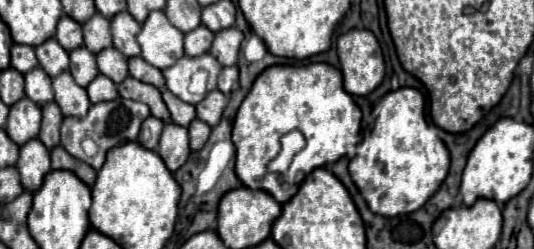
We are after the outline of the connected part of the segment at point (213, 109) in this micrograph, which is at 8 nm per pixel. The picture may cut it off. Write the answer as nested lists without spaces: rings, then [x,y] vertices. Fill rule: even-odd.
[[[211,91],[205,95],[205,99],[195,105],[197,109],[197,119],[205,121],[209,127],[215,127],[219,121],[221,121],[221,115],[223,115],[223,109],[227,105],[227,97],[221,93],[221,91]]]

